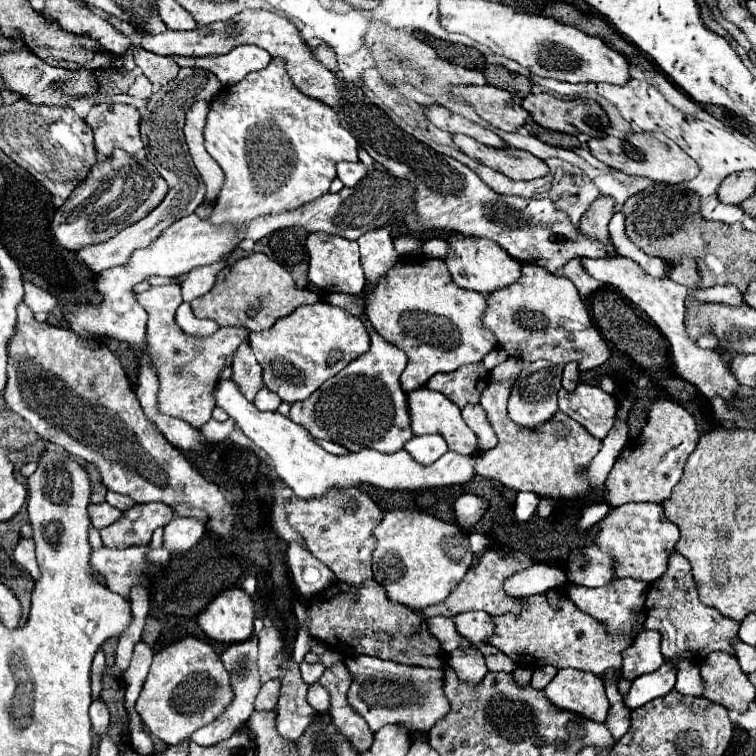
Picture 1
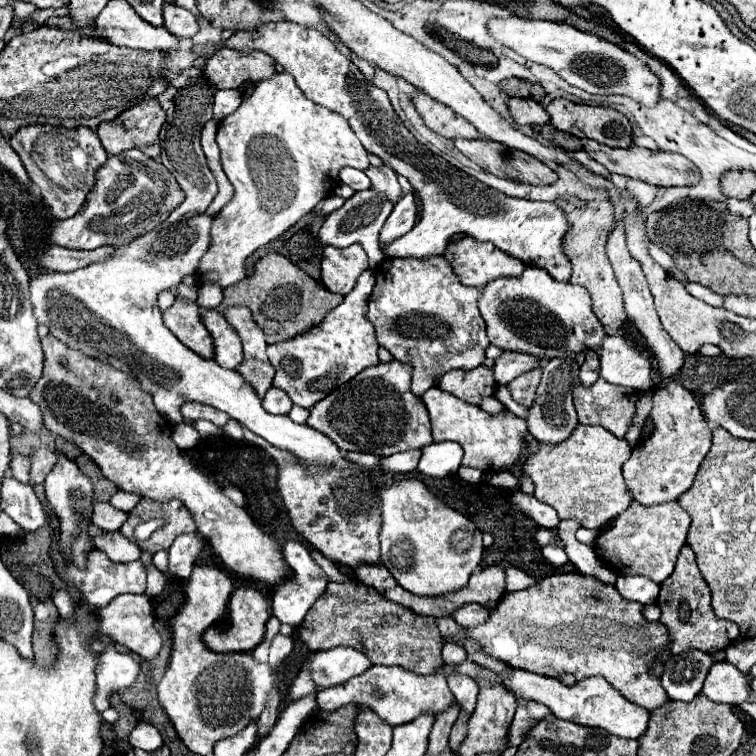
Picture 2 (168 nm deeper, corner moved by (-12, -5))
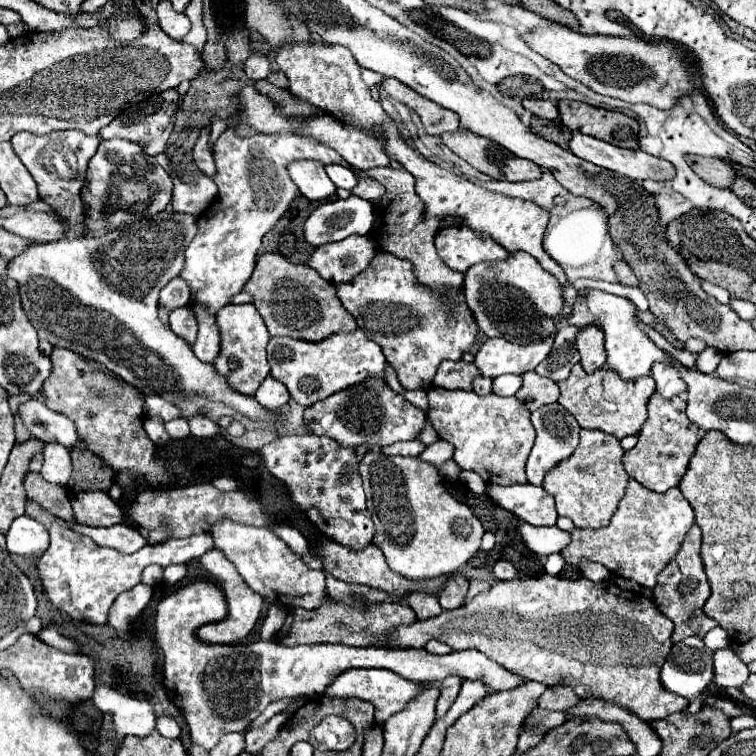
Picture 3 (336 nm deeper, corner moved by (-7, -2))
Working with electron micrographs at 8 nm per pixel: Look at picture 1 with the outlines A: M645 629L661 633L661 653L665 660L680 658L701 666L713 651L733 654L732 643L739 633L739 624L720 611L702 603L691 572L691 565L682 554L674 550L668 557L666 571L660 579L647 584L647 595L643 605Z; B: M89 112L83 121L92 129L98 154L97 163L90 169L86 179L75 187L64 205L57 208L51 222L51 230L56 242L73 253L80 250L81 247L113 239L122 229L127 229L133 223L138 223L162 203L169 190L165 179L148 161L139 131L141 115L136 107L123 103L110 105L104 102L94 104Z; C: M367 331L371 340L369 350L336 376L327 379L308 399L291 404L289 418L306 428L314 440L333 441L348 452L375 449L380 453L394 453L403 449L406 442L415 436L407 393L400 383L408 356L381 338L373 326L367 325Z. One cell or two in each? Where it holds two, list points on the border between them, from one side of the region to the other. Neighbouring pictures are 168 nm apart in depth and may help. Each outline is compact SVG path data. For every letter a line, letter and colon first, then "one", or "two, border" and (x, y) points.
A: one
B: two, border (143, 149), (136, 153), (130, 153), (121, 148), (116, 148), (108, 156), (98, 157)
C: one

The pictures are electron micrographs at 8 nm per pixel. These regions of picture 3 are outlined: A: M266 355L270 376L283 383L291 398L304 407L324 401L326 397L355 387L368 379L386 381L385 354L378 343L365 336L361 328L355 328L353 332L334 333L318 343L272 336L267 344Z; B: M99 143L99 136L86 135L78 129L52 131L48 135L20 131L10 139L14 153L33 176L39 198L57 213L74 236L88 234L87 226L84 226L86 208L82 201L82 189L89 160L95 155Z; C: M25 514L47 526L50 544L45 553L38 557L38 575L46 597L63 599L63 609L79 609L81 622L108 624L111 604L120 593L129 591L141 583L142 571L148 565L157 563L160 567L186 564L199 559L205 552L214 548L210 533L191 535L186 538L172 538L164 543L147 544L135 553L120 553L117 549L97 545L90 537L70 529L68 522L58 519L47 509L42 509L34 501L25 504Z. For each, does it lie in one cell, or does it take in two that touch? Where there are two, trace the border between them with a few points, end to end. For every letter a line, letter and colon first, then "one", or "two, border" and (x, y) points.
A: one
B: one
C: one

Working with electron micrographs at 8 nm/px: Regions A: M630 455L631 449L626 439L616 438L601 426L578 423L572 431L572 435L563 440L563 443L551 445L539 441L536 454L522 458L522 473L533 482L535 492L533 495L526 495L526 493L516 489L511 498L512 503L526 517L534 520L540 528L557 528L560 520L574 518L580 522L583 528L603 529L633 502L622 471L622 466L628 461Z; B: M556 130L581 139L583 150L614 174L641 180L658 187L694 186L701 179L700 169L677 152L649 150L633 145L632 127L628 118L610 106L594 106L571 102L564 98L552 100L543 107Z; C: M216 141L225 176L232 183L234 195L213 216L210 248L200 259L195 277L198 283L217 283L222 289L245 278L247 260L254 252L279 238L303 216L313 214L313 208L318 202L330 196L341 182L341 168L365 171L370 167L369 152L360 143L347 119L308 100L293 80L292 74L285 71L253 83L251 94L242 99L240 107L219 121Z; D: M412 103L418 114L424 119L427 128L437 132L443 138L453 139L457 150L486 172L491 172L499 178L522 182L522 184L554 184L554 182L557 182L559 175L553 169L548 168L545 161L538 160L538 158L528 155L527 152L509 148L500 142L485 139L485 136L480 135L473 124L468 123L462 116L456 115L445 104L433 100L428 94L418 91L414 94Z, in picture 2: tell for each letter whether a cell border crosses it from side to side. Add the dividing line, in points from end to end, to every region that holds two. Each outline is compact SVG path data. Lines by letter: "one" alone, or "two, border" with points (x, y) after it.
A: two, border (533, 496), (550, 505), (561, 519)
B: two, border (581, 139), (590, 138), (612, 147), (628, 147), (633, 145)
C: one
D: two, border (453, 139), (455, 137), (484, 139)

